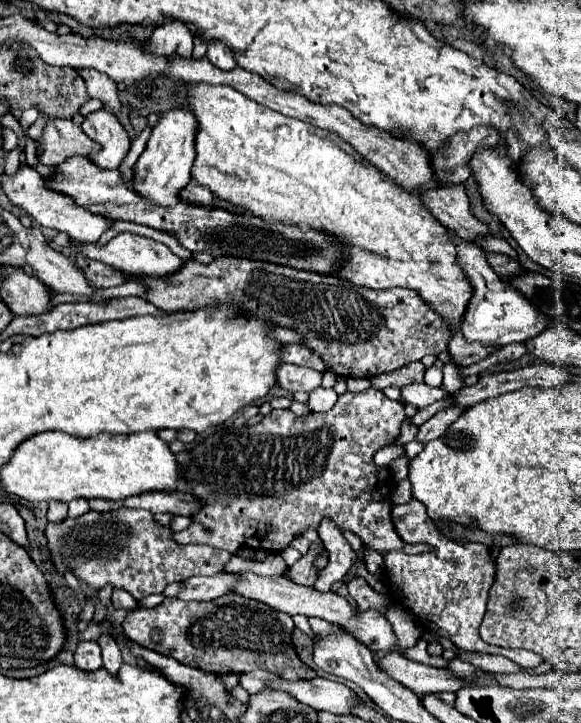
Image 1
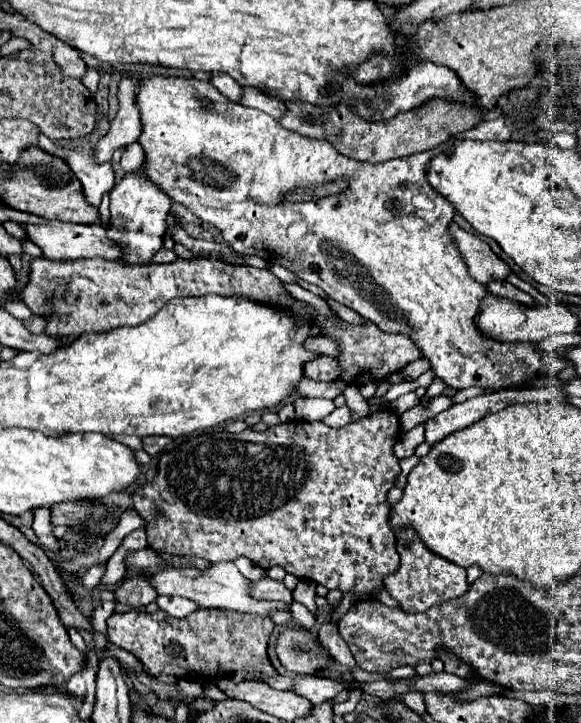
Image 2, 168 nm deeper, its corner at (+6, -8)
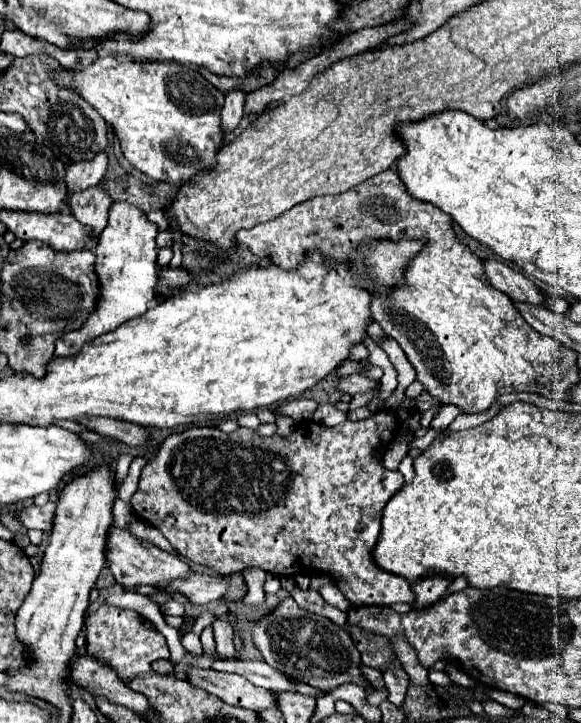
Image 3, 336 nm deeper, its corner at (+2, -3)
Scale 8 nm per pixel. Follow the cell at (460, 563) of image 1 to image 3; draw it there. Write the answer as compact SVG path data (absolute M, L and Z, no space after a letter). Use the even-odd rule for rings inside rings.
M430 576L430 578L422 578L418 582L412 584L412 590L416 594L416 604L418 606L430 606L434 604L448 588L452 580L448 580L446 576Z

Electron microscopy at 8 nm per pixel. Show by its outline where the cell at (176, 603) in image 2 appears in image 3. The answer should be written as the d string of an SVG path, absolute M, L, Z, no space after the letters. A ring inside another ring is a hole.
M166 600L162 606L160 606L160 612L164 616L184 616L184 606L178 604L176 600Z

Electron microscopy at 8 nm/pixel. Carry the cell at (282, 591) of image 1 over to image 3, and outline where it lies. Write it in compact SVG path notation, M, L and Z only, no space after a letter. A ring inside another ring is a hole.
M112 524L108 528L108 548L106 548L106 564L110 566L114 578L122 586L142 586L142 584L156 584L156 582L172 582L174 578L186 578L192 570L184 560L172 556L152 542L136 538L128 526Z

